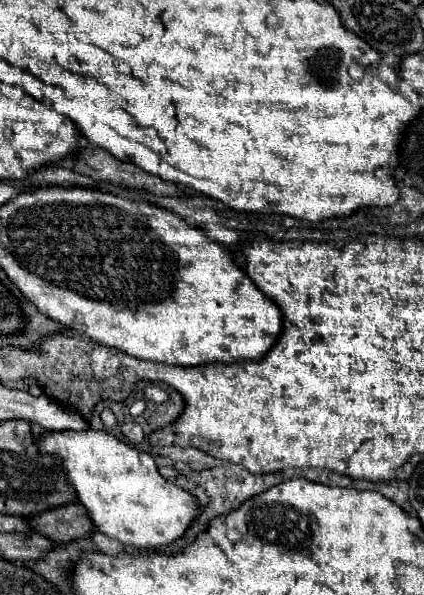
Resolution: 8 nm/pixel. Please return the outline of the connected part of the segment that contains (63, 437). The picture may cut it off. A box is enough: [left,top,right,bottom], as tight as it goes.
[36,429,202,549]

